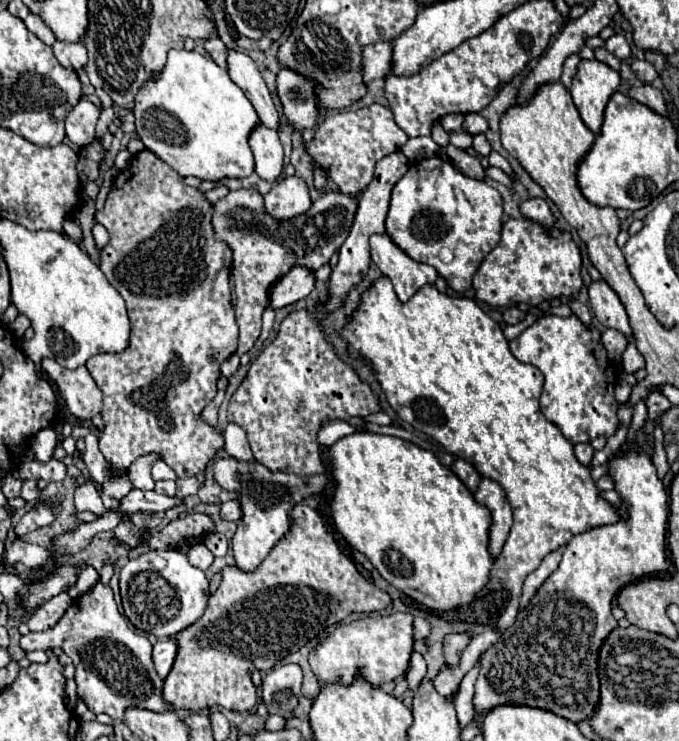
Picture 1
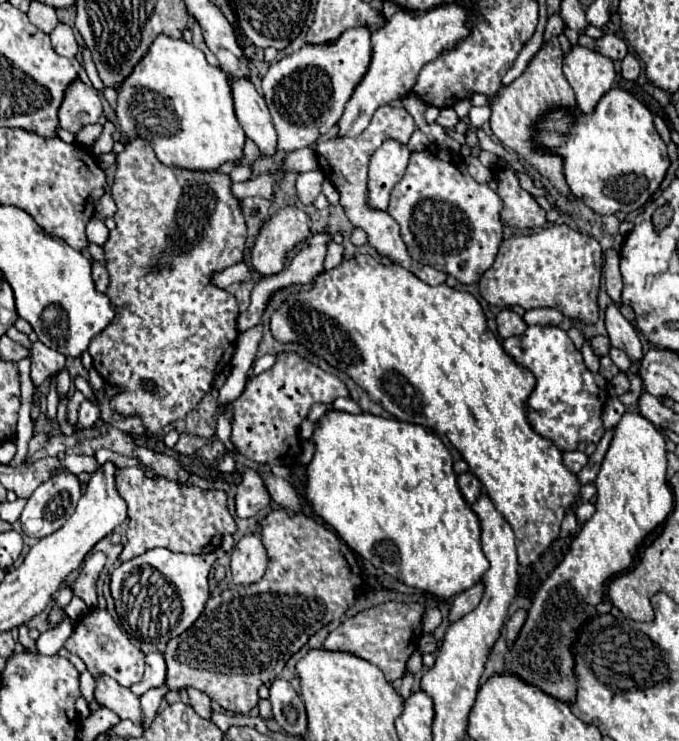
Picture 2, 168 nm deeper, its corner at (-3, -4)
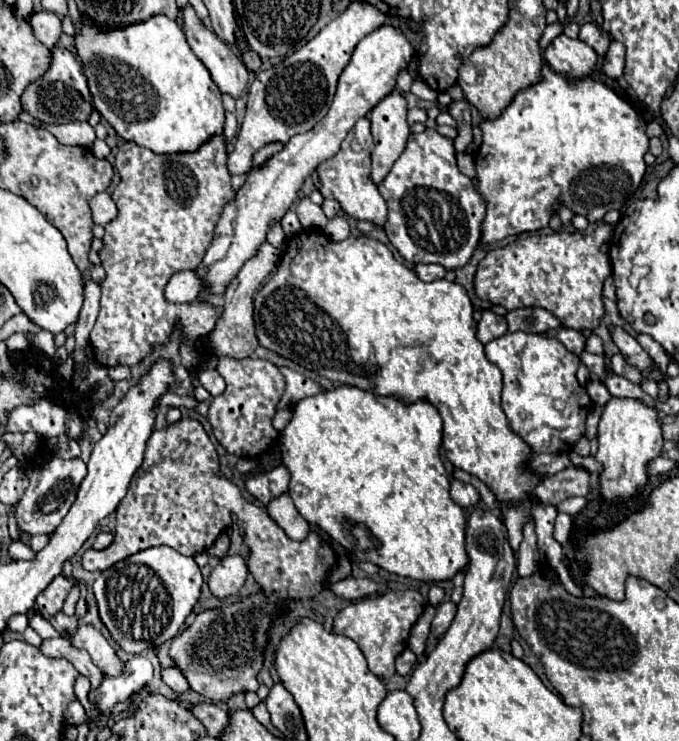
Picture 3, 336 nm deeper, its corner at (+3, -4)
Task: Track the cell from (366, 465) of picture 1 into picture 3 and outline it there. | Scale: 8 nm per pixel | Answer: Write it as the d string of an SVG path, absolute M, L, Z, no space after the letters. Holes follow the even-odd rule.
M340 386L334 388L330 392L320 392L316 396L304 398L296 404L294 408L294 416L290 420L290 424L280 432L280 446L282 446L282 460L284 466L290 470L290 496L294 498L294 504L298 504L298 512L312 524L318 526L320 530L324 530L332 540L336 540L338 544L342 544L348 552L352 552L356 558L360 558L362 562L372 562L392 574L398 576L406 576L412 580L422 580L422 582L444 582L444 580L452 580L458 572L466 570L470 564L468 552L466 552L466 516L464 510L450 498L448 490L450 490L450 482L448 482L448 474L444 470L444 464L440 460L440 446L442 446L442 420L438 410L428 404L428 402L416 402L412 406L404 406L398 398L380 398L376 394L368 394L364 390L356 390L354 386ZM296 484L304 486L308 492L298 496ZM354 526L364 526L368 532L368 544L366 548L360 546L360 542L354 538L352 530Z

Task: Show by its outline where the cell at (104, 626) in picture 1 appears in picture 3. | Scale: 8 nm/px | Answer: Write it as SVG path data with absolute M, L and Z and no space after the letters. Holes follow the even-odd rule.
M84 624L78 626L78 630L72 634L70 638L72 646L86 650L94 664L106 674L106 676L120 676L124 672L124 662L118 658L116 648L102 636L102 632L98 628L94 628L92 624Z

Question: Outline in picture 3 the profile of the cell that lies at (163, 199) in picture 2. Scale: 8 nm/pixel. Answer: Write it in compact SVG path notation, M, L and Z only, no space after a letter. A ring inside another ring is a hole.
M216 136L200 150L192 154L164 154L158 156L148 148L138 146L136 142L124 142L116 154L116 168L120 174L120 184L116 186L112 200L118 206L118 216L108 222L106 234L102 238L104 248L100 250L100 260L106 270L106 278L102 282L102 300L100 314L90 334L90 346L94 358L100 366L112 368L118 364L134 366L150 356L156 348L164 346L176 324L182 326L186 340L180 344L180 360L182 366L194 374L200 370L212 356L212 348L202 344L206 340L216 322L218 314L210 302L194 300L188 304L172 304L164 296L164 288L168 280L180 270L196 270L202 264L206 250L212 246L216 224L222 216L224 206L236 198L234 188L230 186L230 172L226 168L226 146L224 138Z

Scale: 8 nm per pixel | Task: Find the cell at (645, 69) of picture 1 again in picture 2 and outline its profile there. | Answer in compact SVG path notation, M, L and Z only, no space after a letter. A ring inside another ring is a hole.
M630 52L626 54L626 58L622 60L622 68L620 74L624 80L636 80L640 76L640 62L636 60L636 56L632 56Z

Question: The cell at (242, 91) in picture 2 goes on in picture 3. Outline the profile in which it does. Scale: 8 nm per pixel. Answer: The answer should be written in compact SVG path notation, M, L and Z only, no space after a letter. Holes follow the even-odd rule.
M190 6L184 8L184 34L194 54L204 62L212 80L222 94L230 94L234 100L242 98L248 90L248 70L232 50L218 40L214 32L204 28Z

